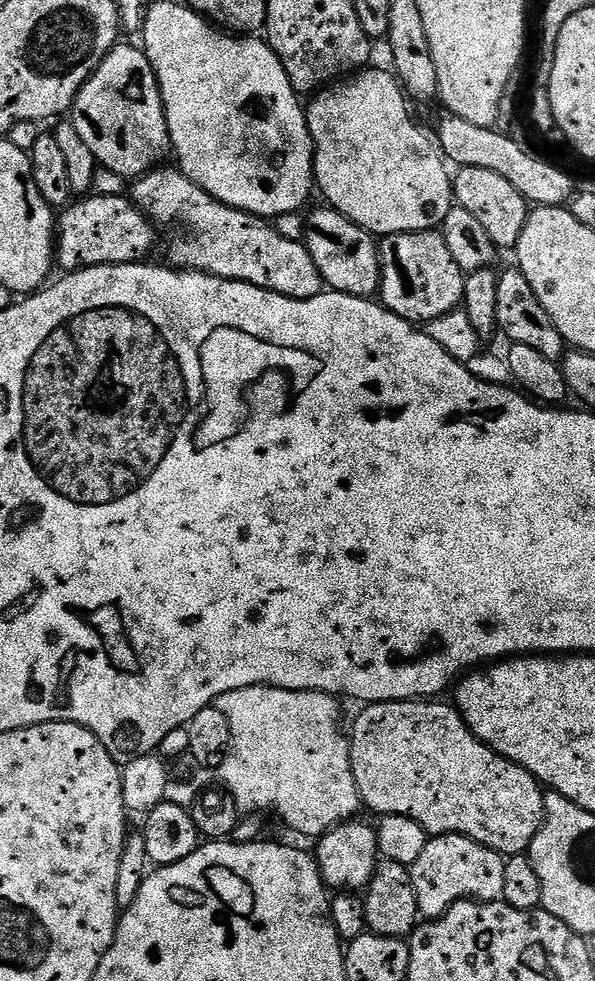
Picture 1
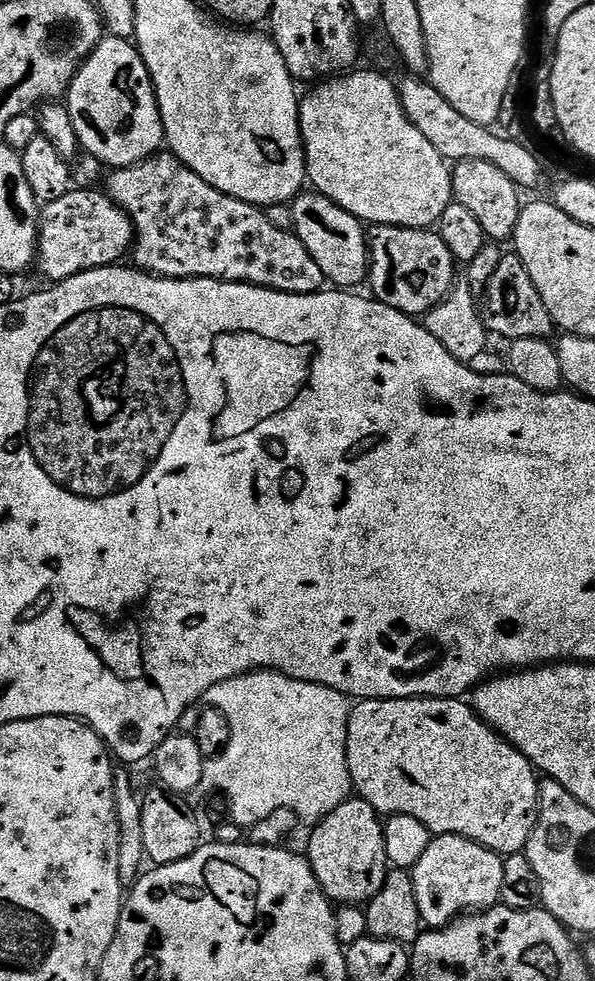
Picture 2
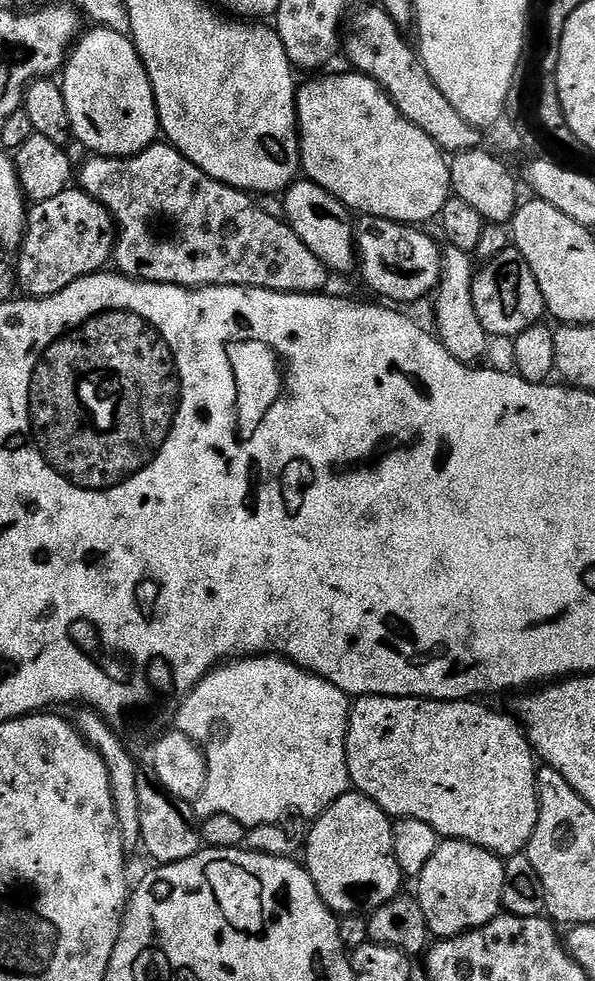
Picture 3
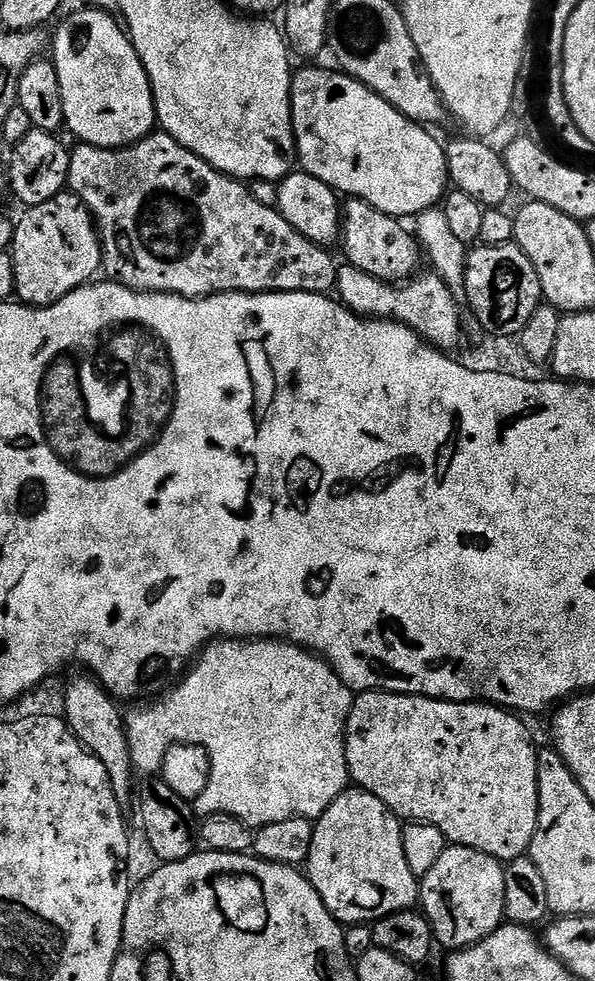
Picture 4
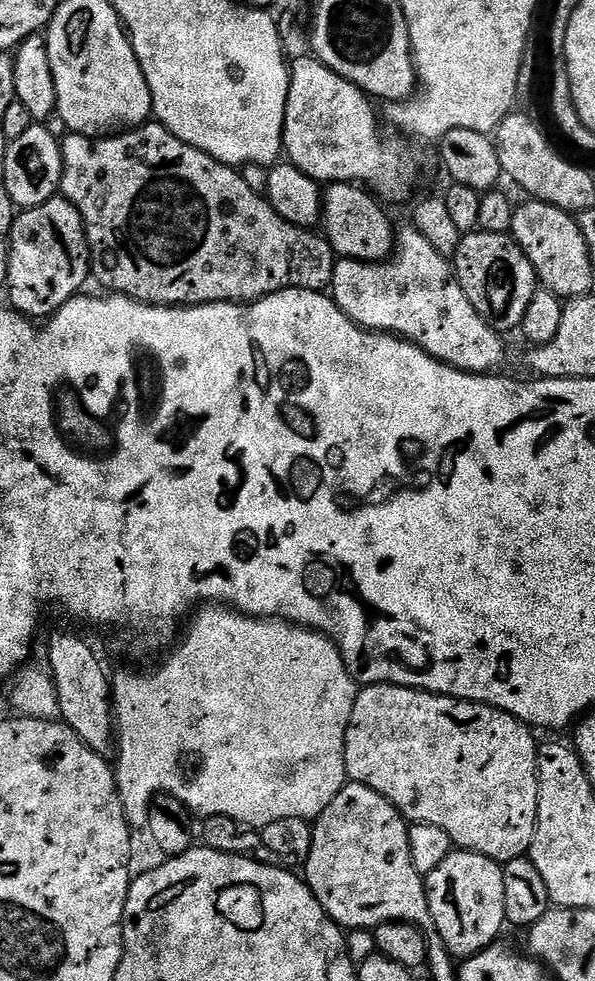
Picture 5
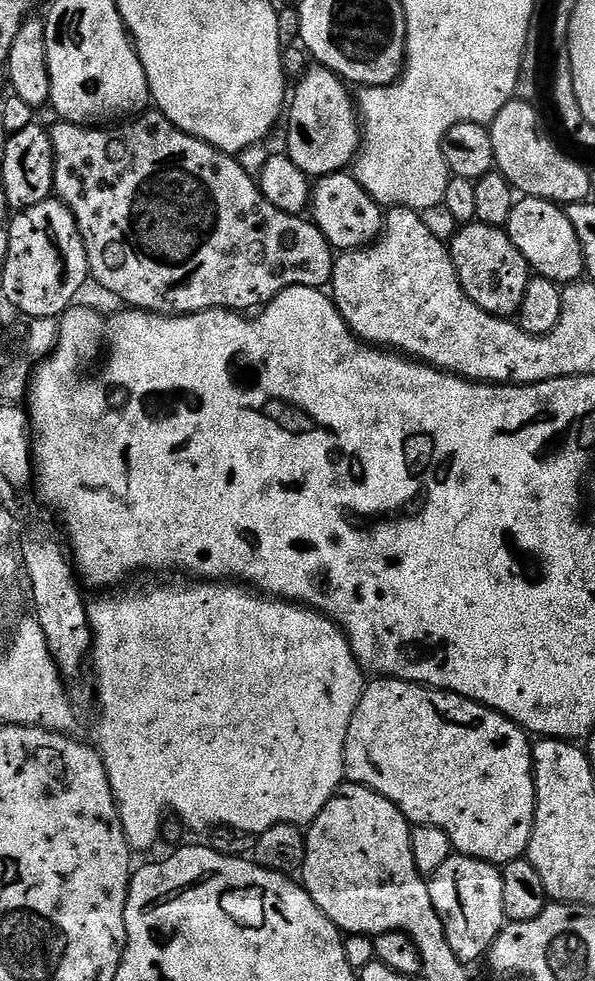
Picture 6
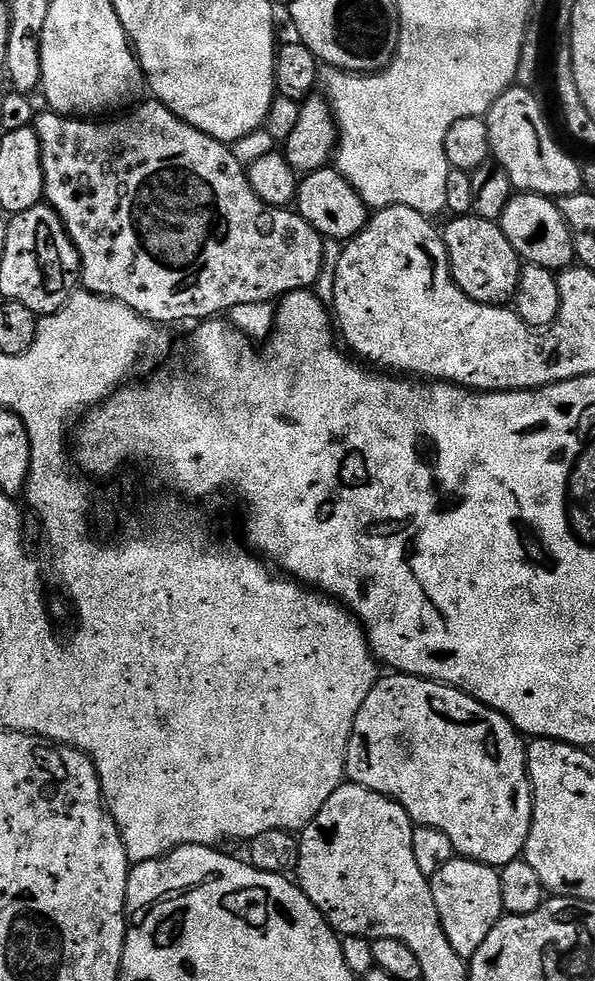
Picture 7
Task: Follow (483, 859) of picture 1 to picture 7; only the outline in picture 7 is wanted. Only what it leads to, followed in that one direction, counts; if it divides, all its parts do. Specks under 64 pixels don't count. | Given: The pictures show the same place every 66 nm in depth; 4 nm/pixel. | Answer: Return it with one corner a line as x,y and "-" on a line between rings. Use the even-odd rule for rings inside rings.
454,858
443,864
430,881
434,904
441,916
446,938
460,957
470,958
478,946
486,942
486,934
490,934
490,930
494,930
494,926
505,915
499,871
476,860

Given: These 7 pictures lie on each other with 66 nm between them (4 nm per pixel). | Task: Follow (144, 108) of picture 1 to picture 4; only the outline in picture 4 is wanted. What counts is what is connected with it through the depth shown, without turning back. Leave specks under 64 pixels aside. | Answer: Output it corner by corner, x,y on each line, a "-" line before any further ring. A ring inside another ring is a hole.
81,7
79,11
70,13
57,26
56,37
50,40
50,59
58,70
64,123
67,131
77,136
75,139
79,143
99,148
128,148
152,135
158,124
150,78
138,58
129,33
113,13
86,7

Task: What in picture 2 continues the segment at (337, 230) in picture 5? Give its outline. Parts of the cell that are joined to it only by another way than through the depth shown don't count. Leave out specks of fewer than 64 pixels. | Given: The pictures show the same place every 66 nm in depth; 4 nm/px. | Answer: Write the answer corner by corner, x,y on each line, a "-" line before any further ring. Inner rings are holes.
383,226
371,233
368,250
368,278
367,283
372,284
371,295
398,310
402,314
413,318
423,318
432,308
438,307
453,288
458,279
458,262
450,254
450,246
442,242
439,231
427,228
386,228

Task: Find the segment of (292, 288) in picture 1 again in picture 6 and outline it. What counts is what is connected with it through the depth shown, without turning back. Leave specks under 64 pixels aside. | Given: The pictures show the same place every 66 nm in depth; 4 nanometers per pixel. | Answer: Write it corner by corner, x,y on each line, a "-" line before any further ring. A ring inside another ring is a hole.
148,110
139,118
133,119
131,123
124,122
119,126
112,126
105,130
100,126
81,126
78,124
70,124
67,122
56,122
56,125
51,125
50,135
52,137
52,149
54,150
54,192
58,199
72,211
74,218
78,222
78,230
82,234
82,242
86,246
86,254
88,255
88,271
93,281
97,280
106,291
112,296
117,296
120,300
125,300
125,305
131,306
136,310
146,312
158,312
165,316
189,316
195,312
205,312
211,308
227,308
231,311
241,314
247,313
247,308
256,308
255,310
263,309
265,304
268,304
274,298
278,298
278,294
282,294
282,290
293,288
294,286
306,286
307,288
323,289
325,286
332,283
332,265
334,263
334,249
322,233
316,229
316,225
311,219
305,218
303,215
291,216
288,212
276,209
270,204
260,192
260,185
250,174
246,174
239,165
235,155
218,150
214,146
210,146
206,142
202,142
198,138
194,138
190,134
186,134
182,130
178,130
174,126
174,122
170,122
158,110

